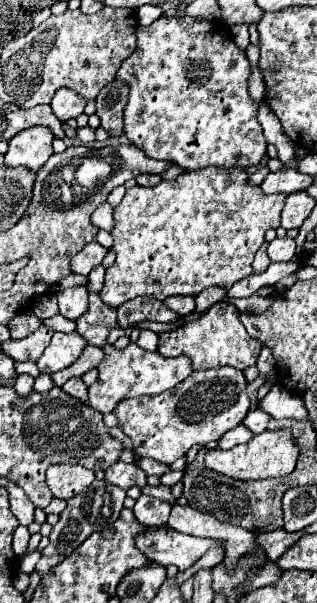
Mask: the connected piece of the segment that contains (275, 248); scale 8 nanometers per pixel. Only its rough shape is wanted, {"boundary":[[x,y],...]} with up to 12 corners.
{"boundary":[[273,239],[267,247],[271,261],[291,261],[295,239]]}

